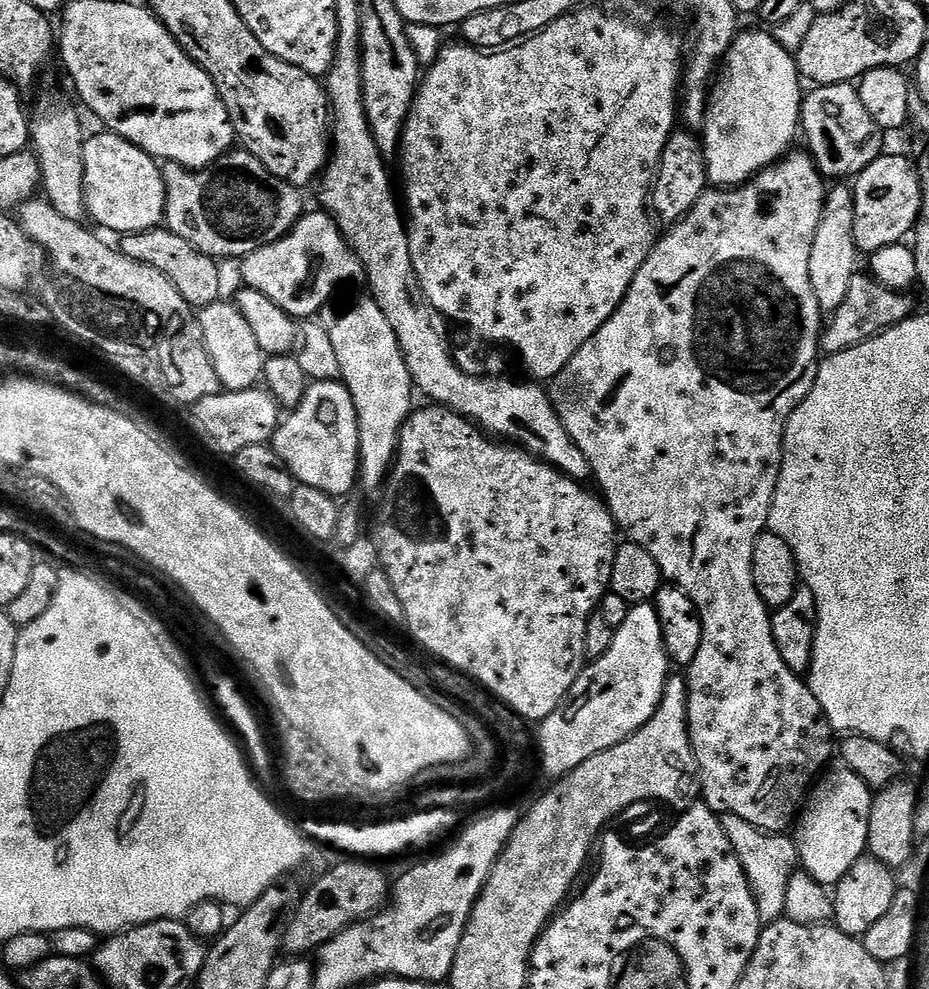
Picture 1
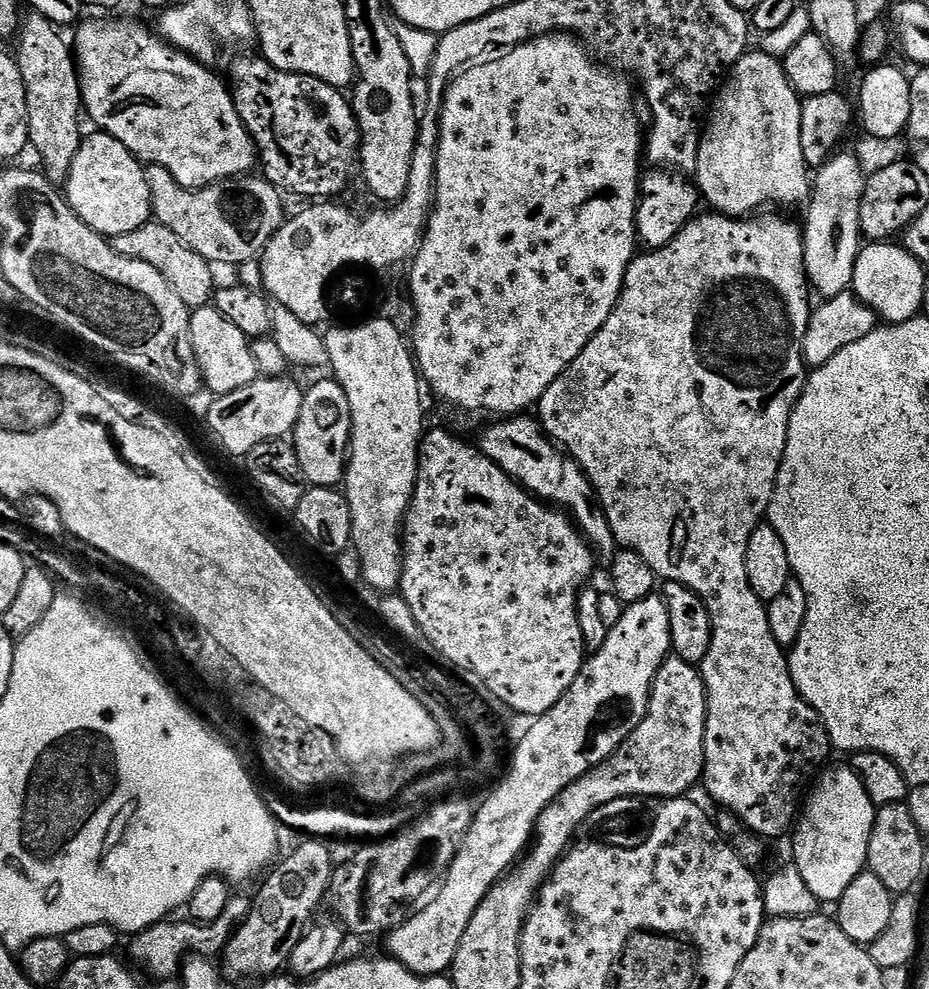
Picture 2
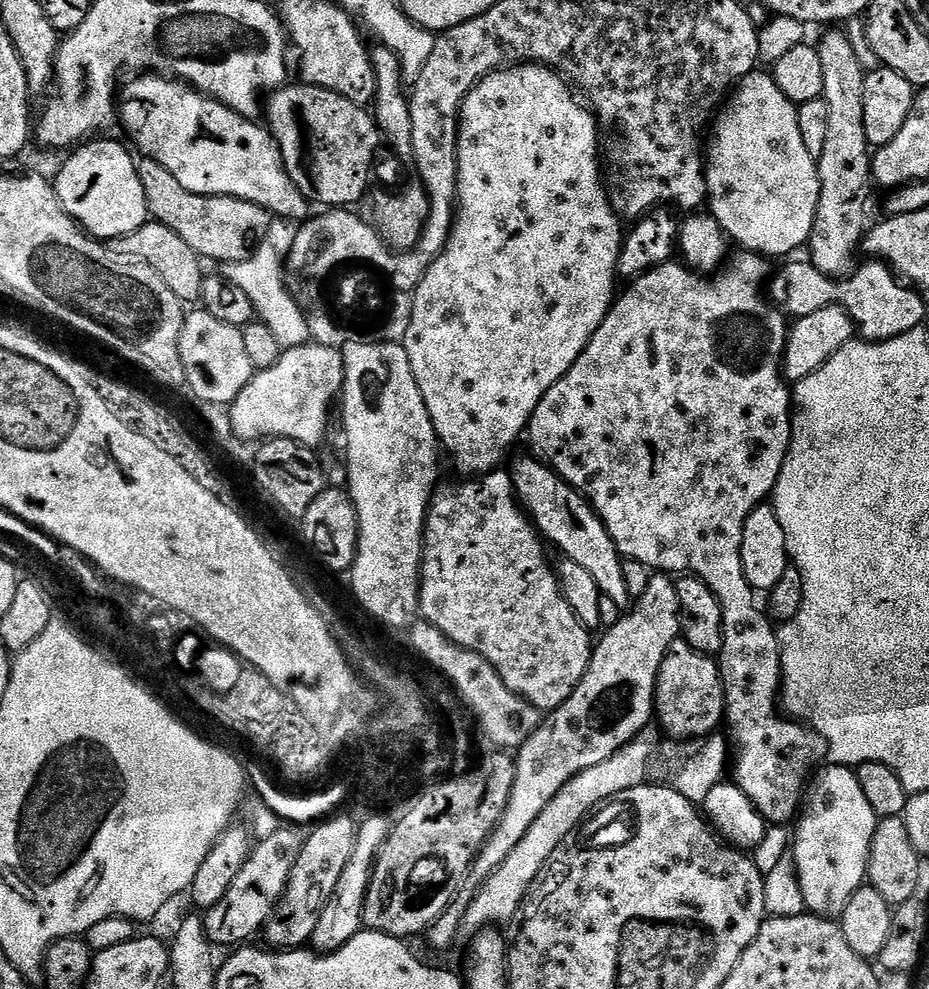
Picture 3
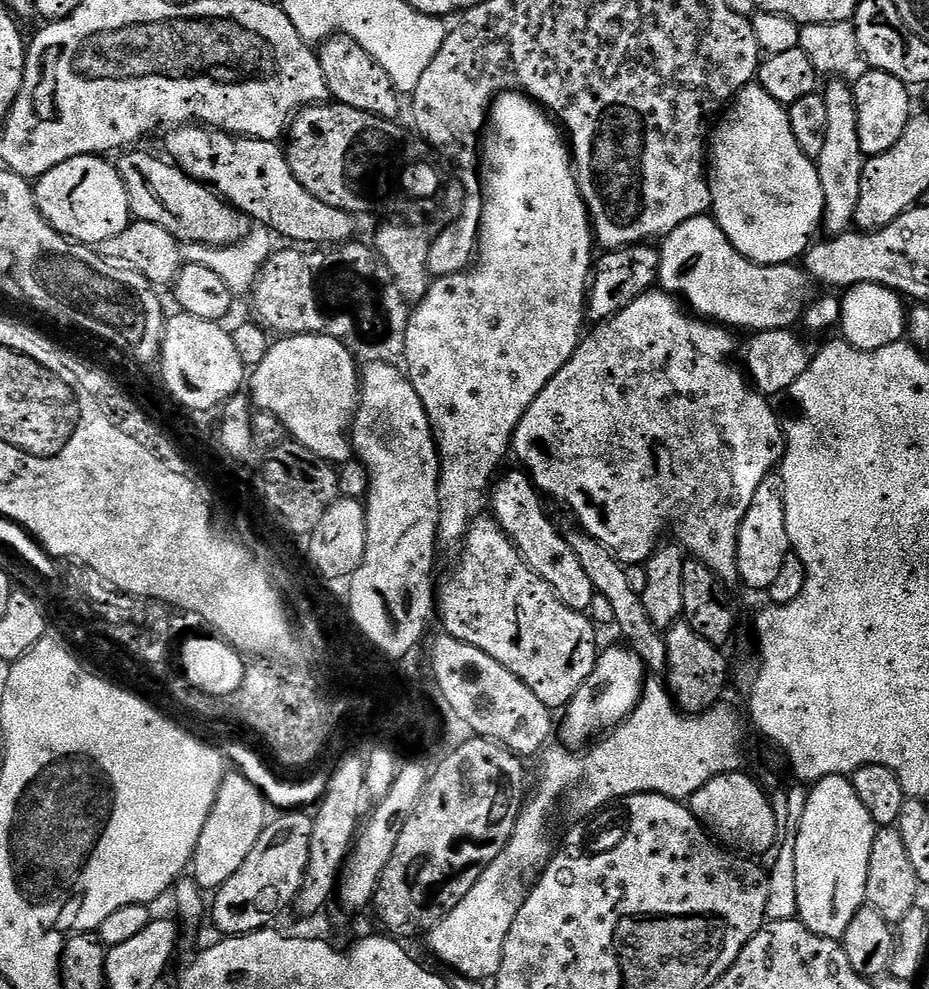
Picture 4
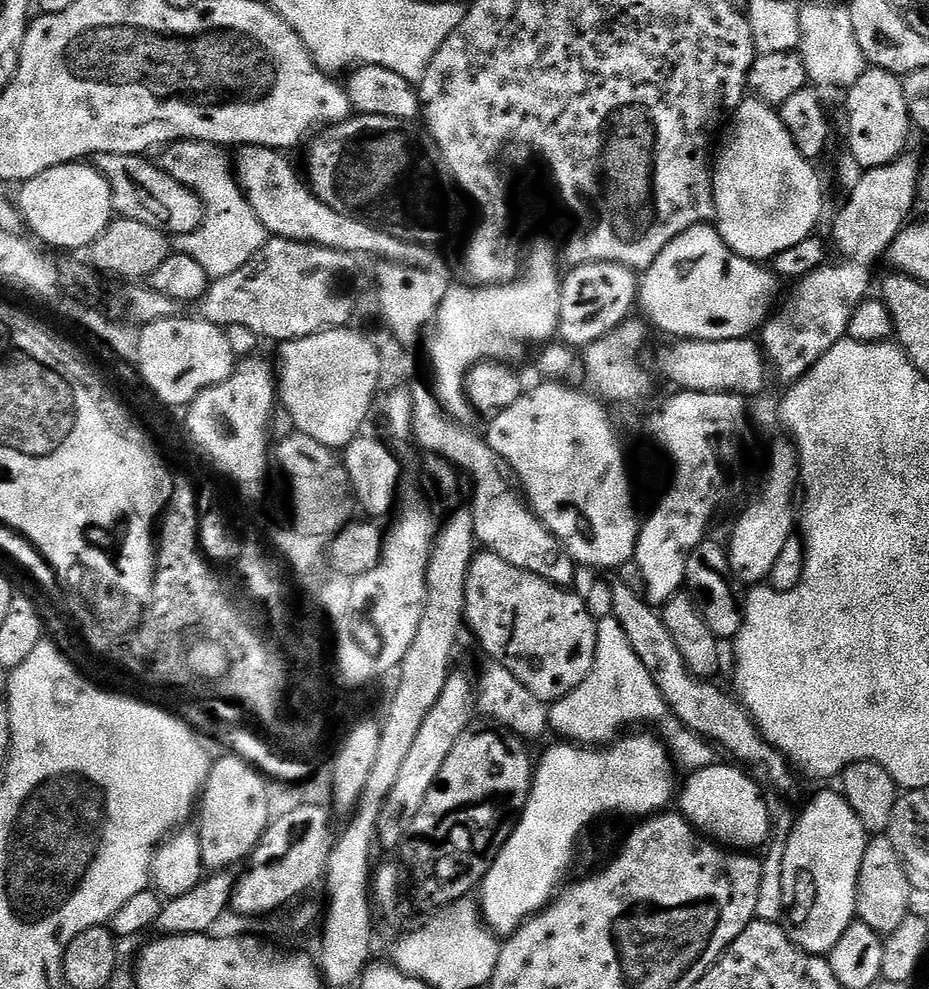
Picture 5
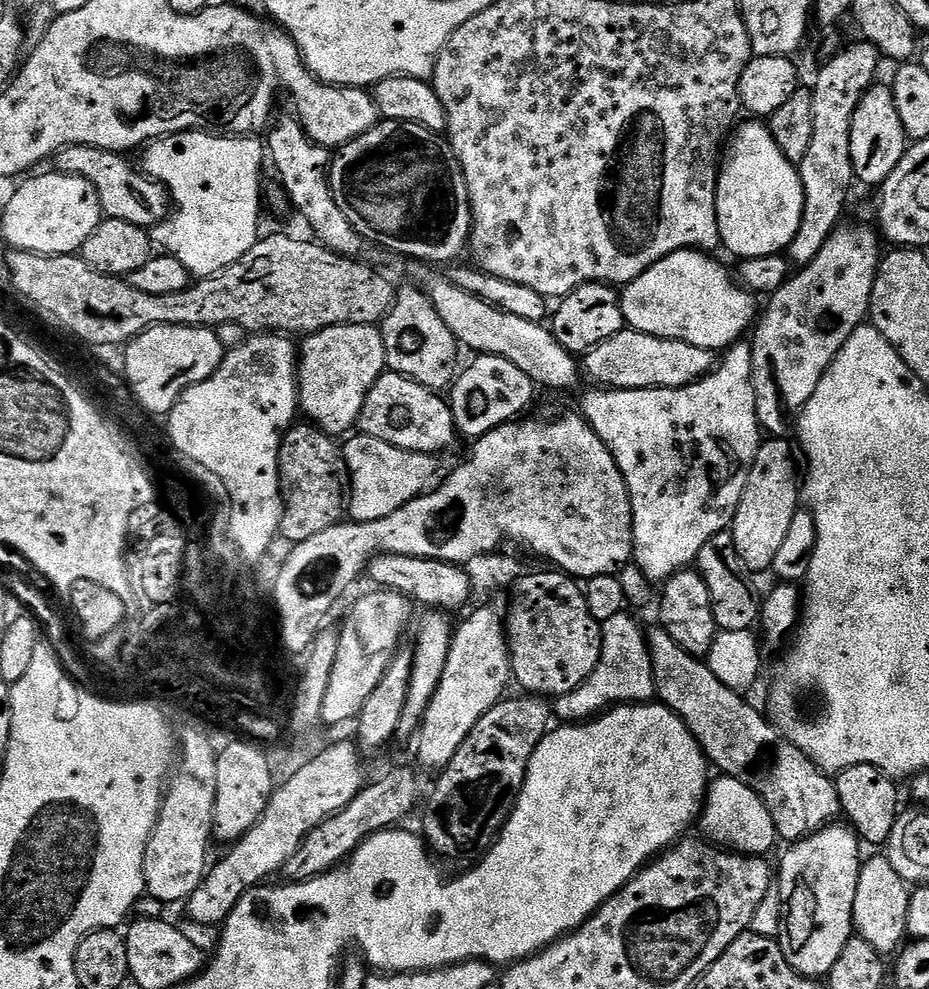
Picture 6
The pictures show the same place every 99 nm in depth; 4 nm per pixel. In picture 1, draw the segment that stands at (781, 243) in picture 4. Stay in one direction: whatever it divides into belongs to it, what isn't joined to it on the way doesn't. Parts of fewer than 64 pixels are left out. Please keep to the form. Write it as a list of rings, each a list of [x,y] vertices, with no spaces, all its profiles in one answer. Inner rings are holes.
[[[741,31],[737,35],[711,85],[708,106],[704,110],[702,151],[706,158],[709,185],[717,188],[738,188],[758,175],[762,169],[788,155],[793,147],[792,139],[795,136],[797,139],[800,128],[800,84],[802,85],[802,77],[796,69],[795,55],[787,52],[771,31]]]

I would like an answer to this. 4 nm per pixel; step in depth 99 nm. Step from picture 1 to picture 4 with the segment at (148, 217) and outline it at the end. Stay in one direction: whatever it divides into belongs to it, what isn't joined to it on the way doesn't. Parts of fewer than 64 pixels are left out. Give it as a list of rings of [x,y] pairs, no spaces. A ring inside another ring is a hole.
[[[100,154],[70,158],[35,181],[36,201],[46,222],[80,244],[98,246],[106,238],[122,234],[133,219],[120,169],[108,160]]]

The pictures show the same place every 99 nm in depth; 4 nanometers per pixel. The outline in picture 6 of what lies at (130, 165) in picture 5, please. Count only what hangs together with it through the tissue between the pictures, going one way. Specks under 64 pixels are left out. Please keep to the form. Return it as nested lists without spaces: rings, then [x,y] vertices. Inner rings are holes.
[[[75,144],[56,153],[54,168],[55,171],[63,172],[65,176],[77,176],[90,182],[90,186],[94,186],[98,194],[100,211],[107,219],[130,222],[139,228],[151,230],[168,219],[170,197],[163,186],[149,180],[143,171],[136,169],[135,172],[124,159],[121,153],[105,148]]]

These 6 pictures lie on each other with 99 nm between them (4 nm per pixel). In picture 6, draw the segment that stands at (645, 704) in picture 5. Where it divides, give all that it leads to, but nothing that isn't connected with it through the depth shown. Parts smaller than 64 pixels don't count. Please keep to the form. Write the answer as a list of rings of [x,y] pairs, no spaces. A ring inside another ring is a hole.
[[[627,611],[614,614],[614,618],[603,621],[600,629],[602,650],[598,666],[570,694],[559,697],[554,704],[554,716],[560,722],[583,722],[599,716],[601,712],[617,705],[633,702],[648,702],[655,697],[656,687],[652,677],[652,663],[648,653],[648,642],[645,629],[639,628],[628,617]]]

